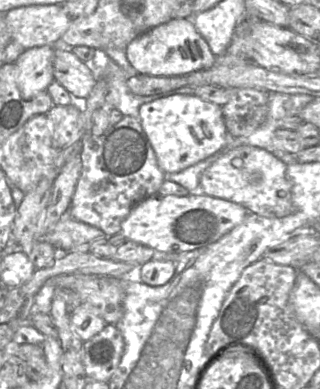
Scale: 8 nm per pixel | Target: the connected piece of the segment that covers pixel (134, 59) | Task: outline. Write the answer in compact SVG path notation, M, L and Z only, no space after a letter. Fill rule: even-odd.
M191 18L172 19L134 38L126 47L126 58L138 73L180 76L214 66L216 56L196 30Z

